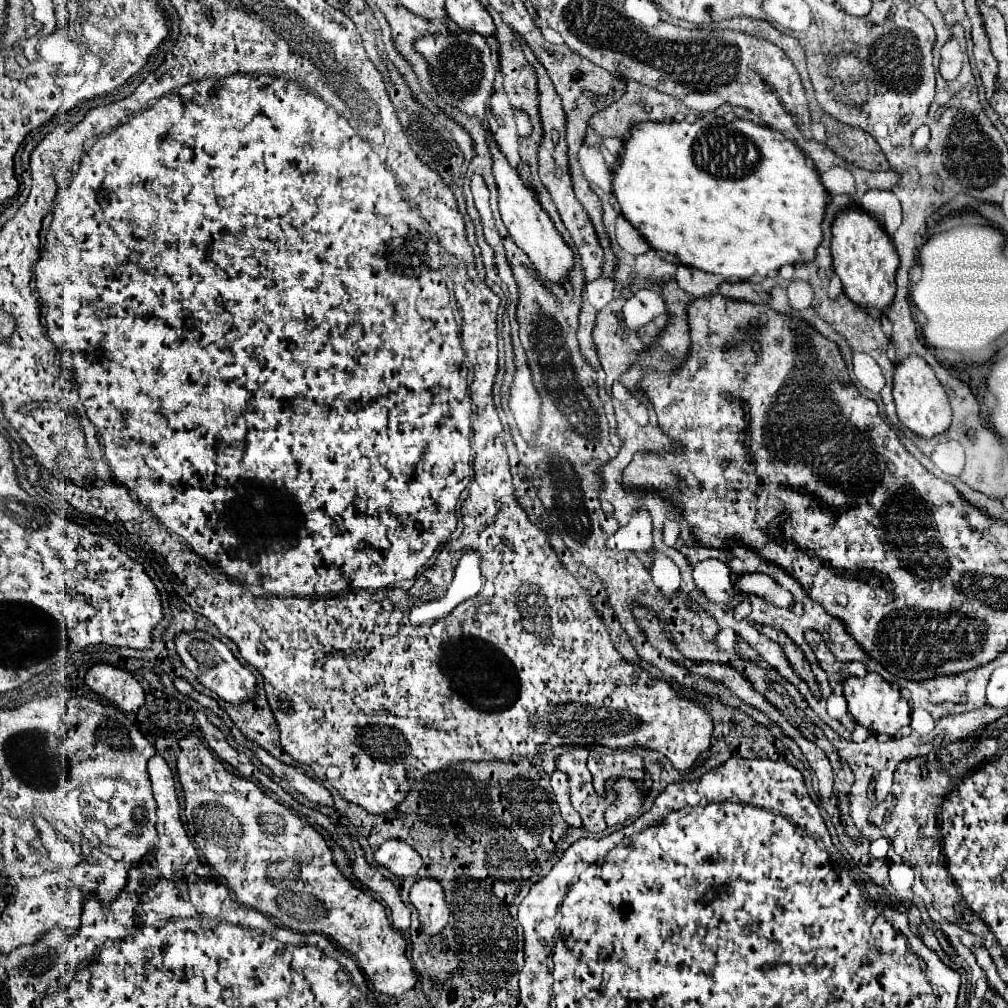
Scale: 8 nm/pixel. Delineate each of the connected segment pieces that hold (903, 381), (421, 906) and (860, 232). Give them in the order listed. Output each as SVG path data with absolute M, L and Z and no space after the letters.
M913 355L897 365L893 397L895 397L897 417L899 417L901 425L907 427L909 431L913 431L915 435L919 435L923 439L931 439L949 429L951 407L947 401L947 393L945 393L943 385L937 381L933 369L929 369L929 365L925 361L921 361L921 357Z
M417 877L411 887L411 903L417 907L427 935L437 935L447 925L449 905L437 877Z
M849 209L835 219L831 255L833 269L843 283L843 293L855 305L859 305L861 309L877 309L883 313L893 303L895 271L899 267L899 257L893 249L889 235L869 213Z

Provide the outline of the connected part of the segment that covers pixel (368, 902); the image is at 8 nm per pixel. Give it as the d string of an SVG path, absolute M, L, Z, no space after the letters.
M185 735L179 739L177 777L185 797L187 833L201 849L205 861L225 877L227 887L235 899L247 907L269 915L275 923L301 933L321 933L333 937L363 969L377 991L385 995L403 995L413 989L417 975L407 957L407 941L397 931L385 913L385 907L369 893L357 889L337 867L331 847L321 833L301 815L291 809L279 809L257 783L231 773L197 735Z

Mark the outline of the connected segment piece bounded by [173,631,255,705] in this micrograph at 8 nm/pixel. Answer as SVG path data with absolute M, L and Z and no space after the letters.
M181 631L173 637L177 655L181 657L183 665L211 691L215 691L223 701L227 703L241 703L255 697L255 677L249 669L245 669L237 657L231 653L231 649L221 643L217 637L213 637L207 631Z

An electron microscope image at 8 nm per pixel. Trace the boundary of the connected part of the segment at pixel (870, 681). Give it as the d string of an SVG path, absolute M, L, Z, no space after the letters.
M867 673L865 677L849 677L847 681L843 681L843 693L853 719L859 725L873 729L873 733L895 735L901 727L907 727L911 723L911 707L907 699L903 699L901 693L895 691L879 673Z

